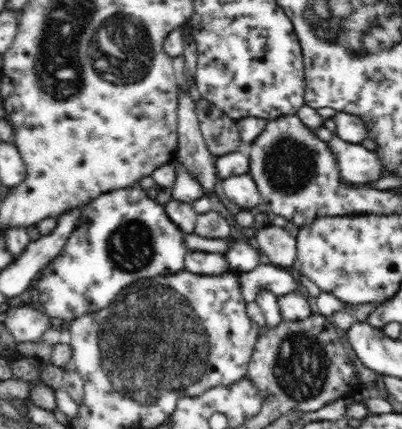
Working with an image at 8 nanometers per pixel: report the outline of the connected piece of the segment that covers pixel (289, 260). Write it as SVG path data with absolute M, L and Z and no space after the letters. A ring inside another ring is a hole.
M267 224L250 240L273 266L285 269L294 265L297 255L296 237L290 229Z

